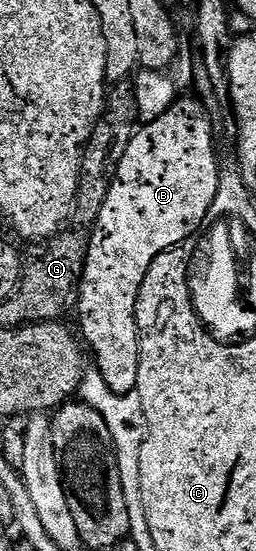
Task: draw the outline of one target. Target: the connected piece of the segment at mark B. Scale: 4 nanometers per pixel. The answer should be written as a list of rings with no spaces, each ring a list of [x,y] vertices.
[[[183,97],[181,100],[175,101],[169,110],[164,112],[164,116],[160,116],[156,120],[145,123],[130,139],[128,144],[128,152],[124,152],[124,160],[120,160],[120,168],[114,177],[114,183],[110,185],[108,196],[104,200],[104,208],[100,208],[100,216],[94,225],[94,233],[90,236],[90,247],[88,248],[88,260],[84,264],[84,272],[82,273],[82,285],[78,287],[78,305],[76,307],[76,315],[78,314],[78,322],[82,325],[80,329],[80,338],[88,347],[89,353],[92,355],[93,365],[100,372],[100,376],[104,376],[108,388],[112,388],[112,392],[117,394],[133,394],[138,388],[138,373],[140,372],[140,360],[138,359],[138,321],[136,320],[136,300],[140,288],[144,284],[144,276],[148,272],[148,268],[152,268],[152,264],[156,260],[156,256],[160,256],[165,250],[171,250],[174,246],[181,246],[190,238],[204,223],[211,217],[210,209],[216,200],[216,192],[218,191],[218,176],[220,173],[220,161],[214,155],[214,126],[210,123],[207,107],[203,105],[197,97]]]

